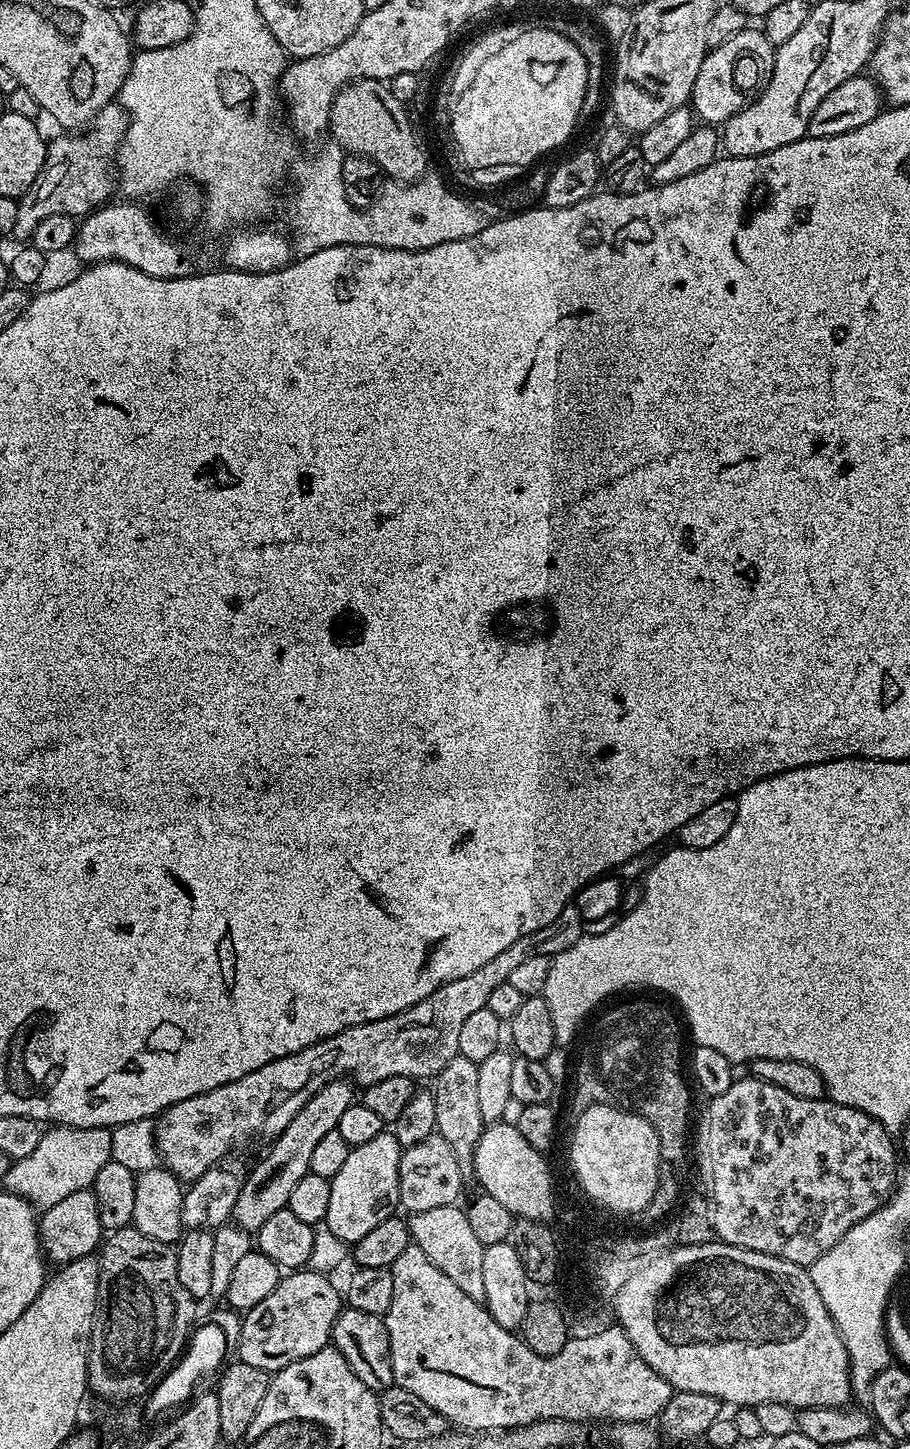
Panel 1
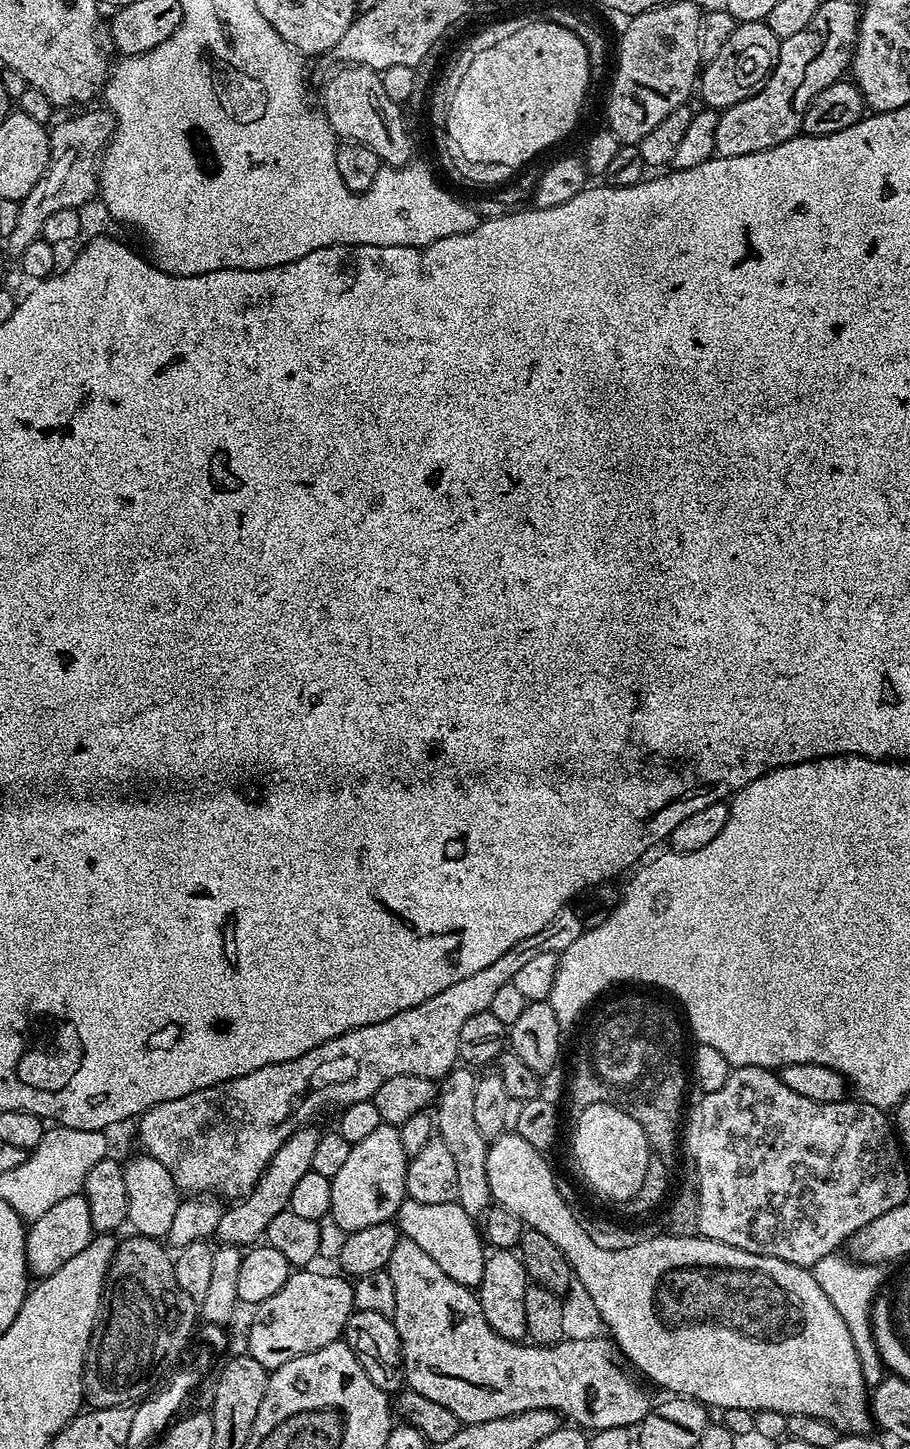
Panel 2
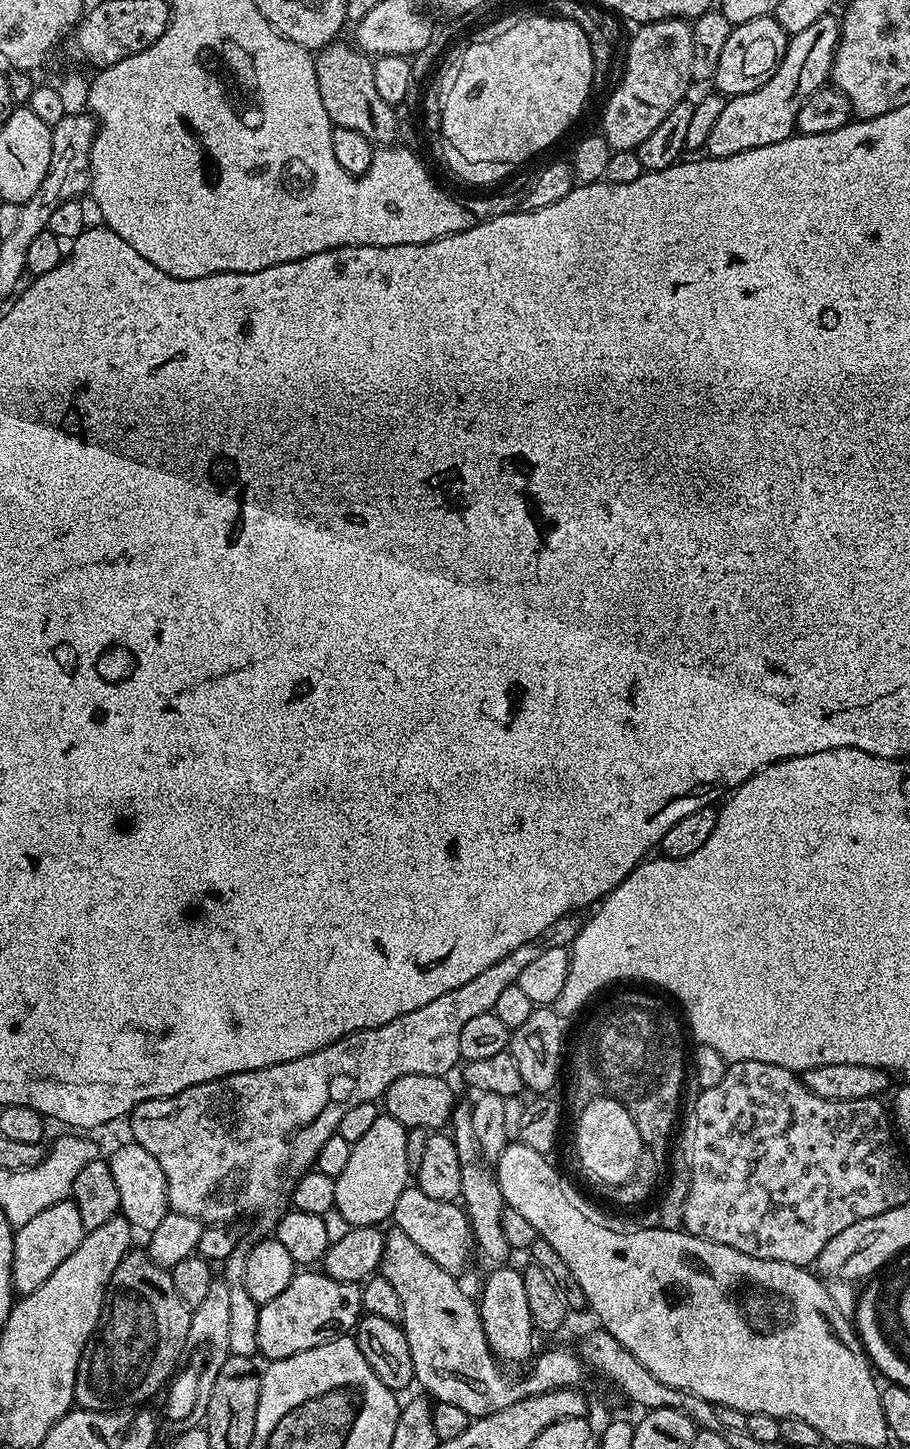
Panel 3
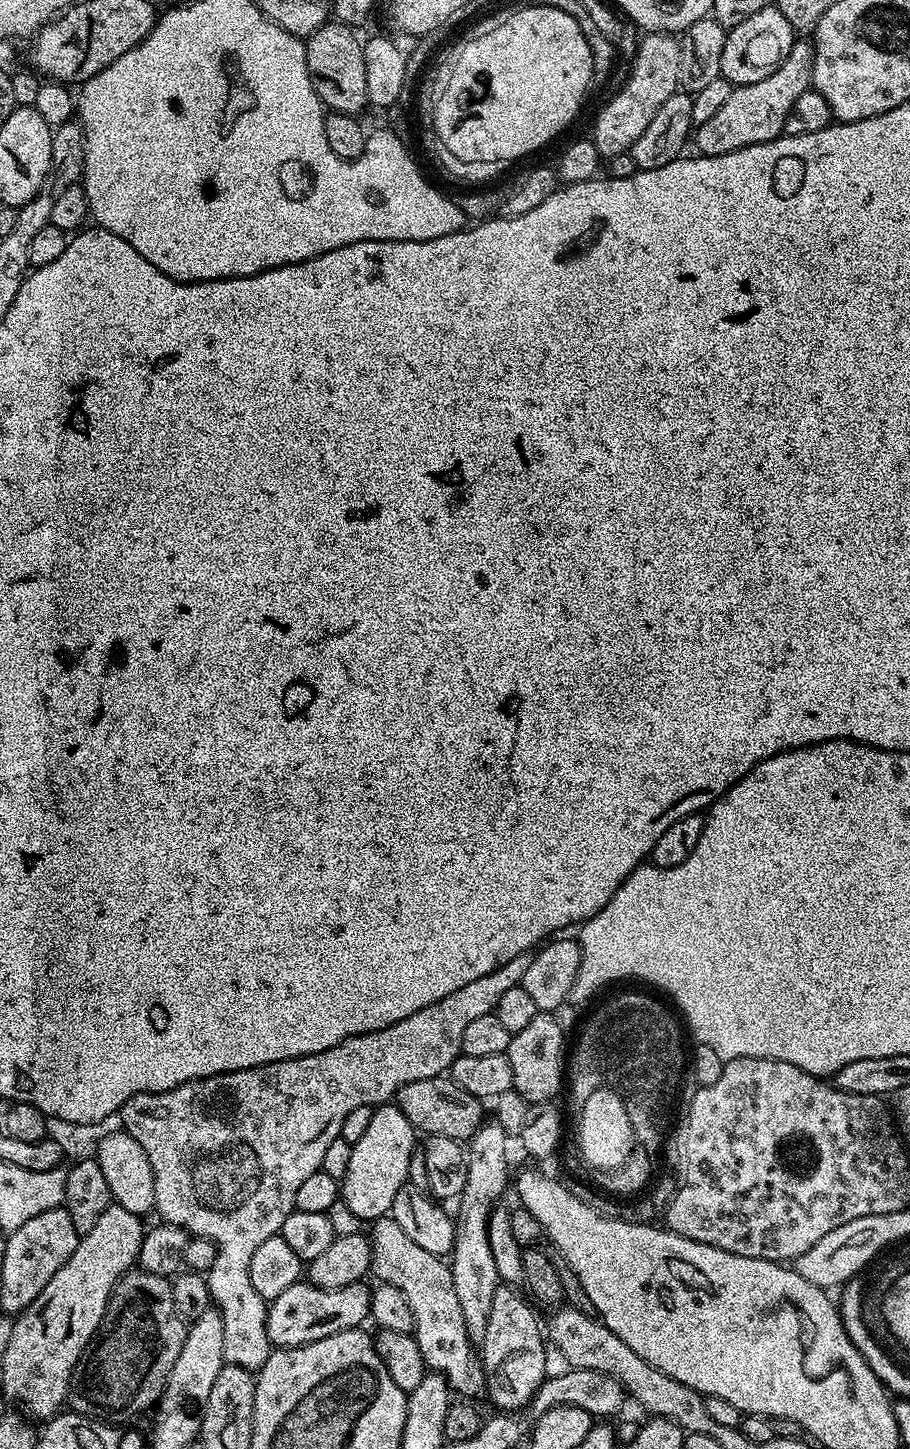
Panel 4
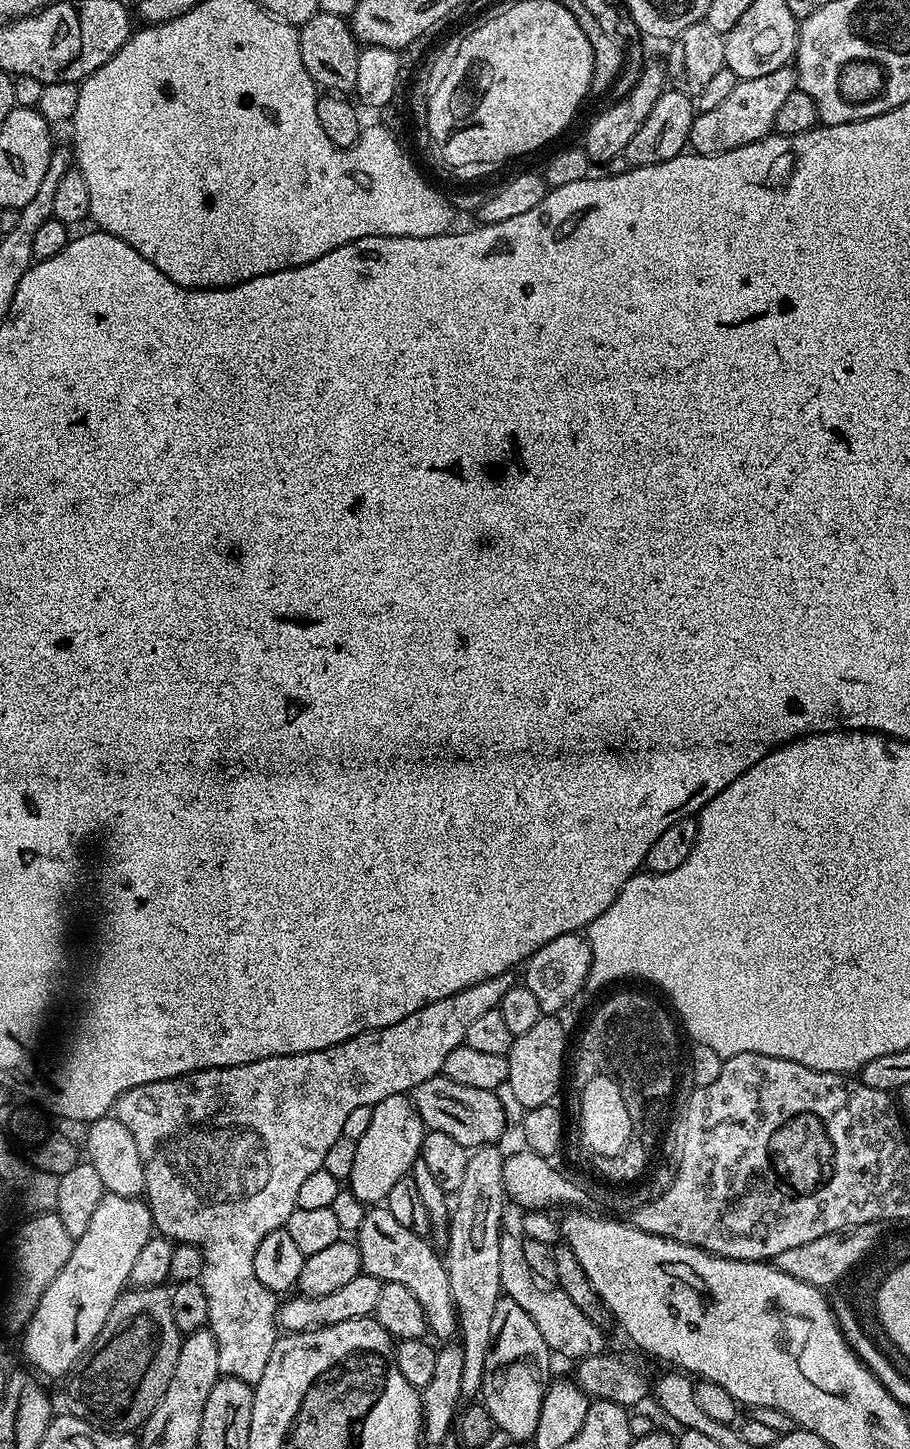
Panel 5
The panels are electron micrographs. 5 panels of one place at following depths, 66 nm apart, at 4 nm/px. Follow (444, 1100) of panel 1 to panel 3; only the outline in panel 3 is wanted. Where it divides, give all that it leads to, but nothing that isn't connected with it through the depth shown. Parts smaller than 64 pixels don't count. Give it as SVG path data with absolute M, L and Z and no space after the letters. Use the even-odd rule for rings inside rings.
M468 1102L457 1103L452 1110L450 1121L450 1135L454 1142L454 1150L458 1150L458 1162L462 1166L462 1190L460 1200L466 1217L466 1224L472 1227L470 1233L475 1247L491 1263L496 1266L503 1265L510 1249L506 1237L502 1234L502 1214L506 1207L502 1198L502 1190L498 1186L495 1173L489 1168L480 1155L480 1147L474 1138L474 1122L472 1121L472 1105Z

